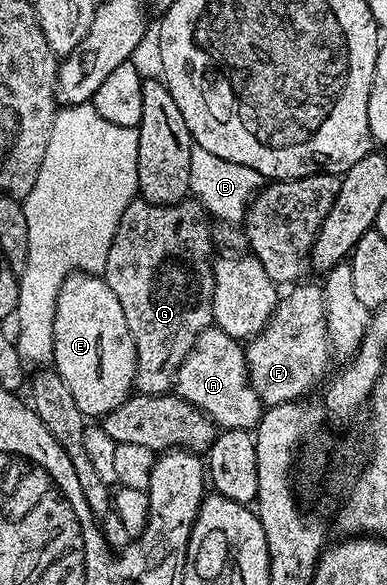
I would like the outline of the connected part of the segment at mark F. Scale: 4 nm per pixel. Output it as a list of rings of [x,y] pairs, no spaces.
[[[298,284],[293,287],[290,295],[279,297],[278,306],[274,314],[268,320],[268,324],[259,334],[249,339],[245,347],[246,367],[250,373],[250,383],[258,394],[263,407],[279,406],[285,402],[297,403],[322,377],[330,366],[330,354],[332,347],[330,337],[326,331],[326,297],[322,294],[322,286],[302,286]]]

